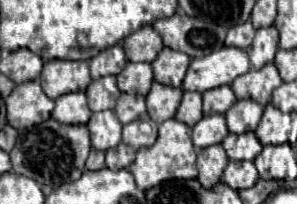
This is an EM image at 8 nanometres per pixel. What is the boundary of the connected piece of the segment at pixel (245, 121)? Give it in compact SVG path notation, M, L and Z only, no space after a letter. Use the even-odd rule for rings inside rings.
M240 99L236 101L226 113L226 127L230 133L246 133L246 131L254 131L260 117L264 113L262 105L256 105L256 101L252 99Z

